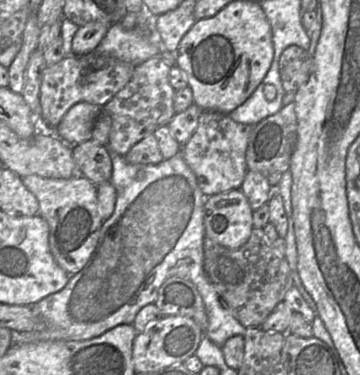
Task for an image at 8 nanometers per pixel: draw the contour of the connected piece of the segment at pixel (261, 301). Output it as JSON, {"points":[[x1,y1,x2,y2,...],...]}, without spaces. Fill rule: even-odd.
{"points":[[253,228,248,241,238,249,225,248,205,236,204,270,227,307,245,328,260,327,276,306,283,302,293,280,285,256,280,255,269,243,263,229],[225,256,235,261,243,270,242,280,235,285,222,283,218,278,217,260]]}

